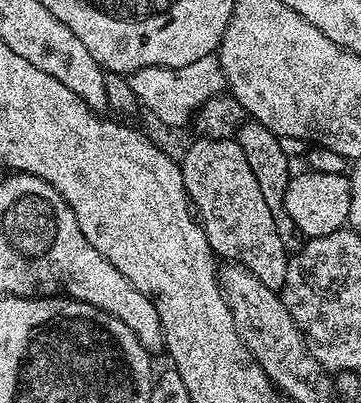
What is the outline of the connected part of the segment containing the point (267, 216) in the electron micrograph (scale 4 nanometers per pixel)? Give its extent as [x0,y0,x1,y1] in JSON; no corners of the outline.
[181,136,289,290]

